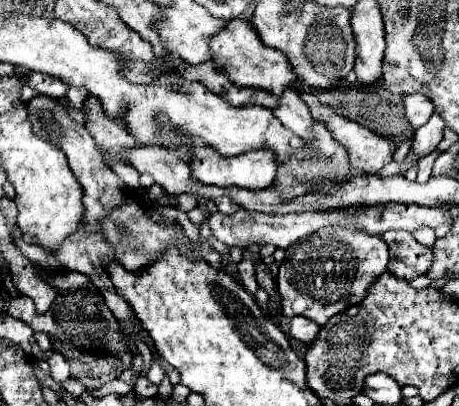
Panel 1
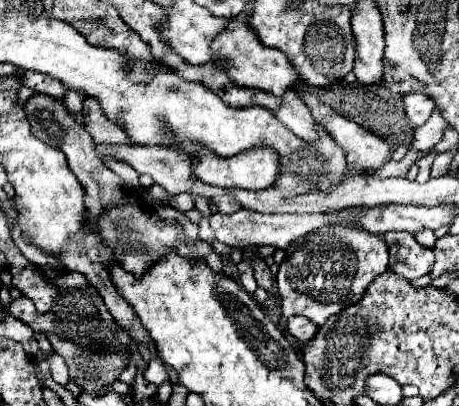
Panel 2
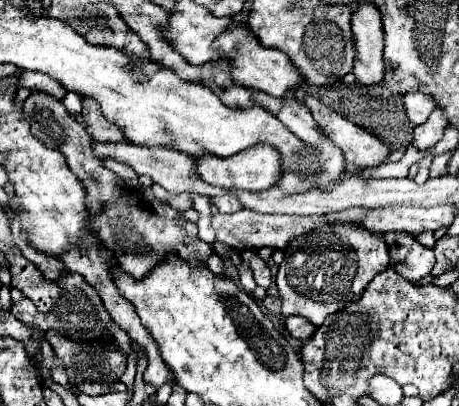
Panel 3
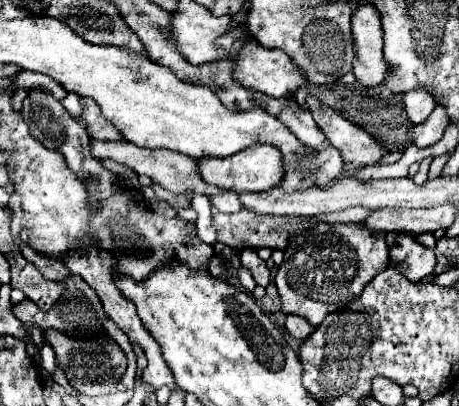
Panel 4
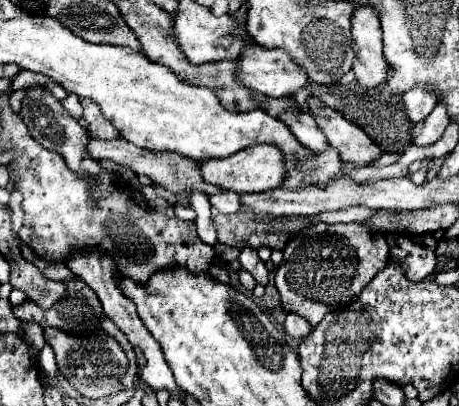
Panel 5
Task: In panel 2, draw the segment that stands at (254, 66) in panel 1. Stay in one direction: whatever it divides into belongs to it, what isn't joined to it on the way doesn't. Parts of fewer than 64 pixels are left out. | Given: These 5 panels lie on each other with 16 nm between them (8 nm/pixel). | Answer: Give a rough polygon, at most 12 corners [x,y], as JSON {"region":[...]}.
{"region":[[244,20],[212,40],[238,86],[282,96],[298,82],[286,54]]}

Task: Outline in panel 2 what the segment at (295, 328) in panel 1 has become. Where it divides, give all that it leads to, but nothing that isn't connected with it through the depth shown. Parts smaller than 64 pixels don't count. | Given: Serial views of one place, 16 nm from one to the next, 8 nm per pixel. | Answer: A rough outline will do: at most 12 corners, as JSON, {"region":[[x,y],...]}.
{"region":[[292,316],[288,330],[306,344],[316,336],[318,326],[304,316]]}

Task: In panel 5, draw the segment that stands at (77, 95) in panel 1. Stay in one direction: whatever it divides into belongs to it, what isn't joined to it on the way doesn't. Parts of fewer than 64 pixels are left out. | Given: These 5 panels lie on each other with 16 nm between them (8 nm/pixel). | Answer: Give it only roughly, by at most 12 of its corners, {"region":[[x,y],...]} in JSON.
{"region":[[68,94],[62,106],[70,112],[72,118],[82,116],[80,98]]}

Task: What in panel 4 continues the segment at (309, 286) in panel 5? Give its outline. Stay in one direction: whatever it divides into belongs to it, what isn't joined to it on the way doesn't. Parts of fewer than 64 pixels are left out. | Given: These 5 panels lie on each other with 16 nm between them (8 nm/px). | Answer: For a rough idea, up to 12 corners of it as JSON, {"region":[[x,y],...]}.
{"region":[[320,224],[276,272],[282,312],[322,324],[388,268],[384,234]]}

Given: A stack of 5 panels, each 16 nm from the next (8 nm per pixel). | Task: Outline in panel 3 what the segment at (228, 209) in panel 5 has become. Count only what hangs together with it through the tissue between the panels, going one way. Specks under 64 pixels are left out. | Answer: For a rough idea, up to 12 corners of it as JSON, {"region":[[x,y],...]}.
{"region":[[234,194],[212,198],[222,214],[232,214],[242,208]]}

